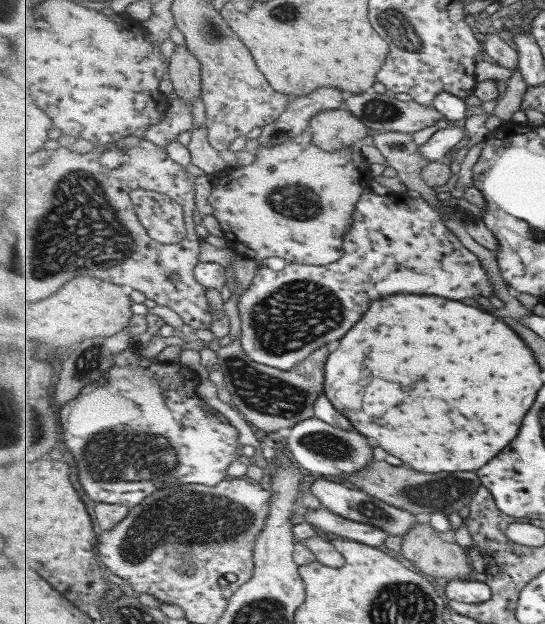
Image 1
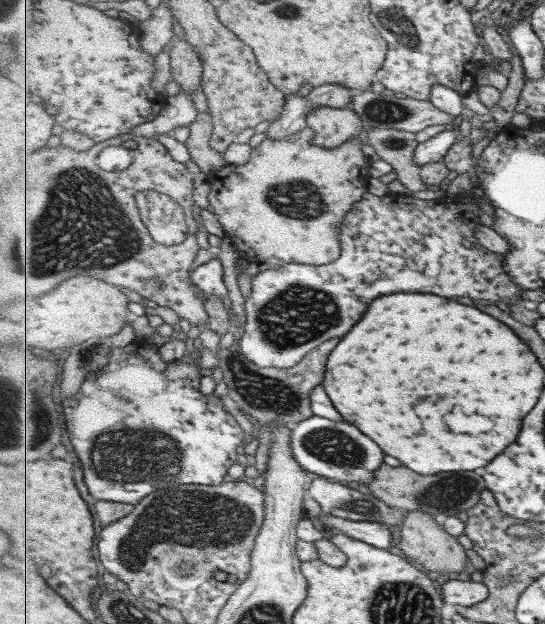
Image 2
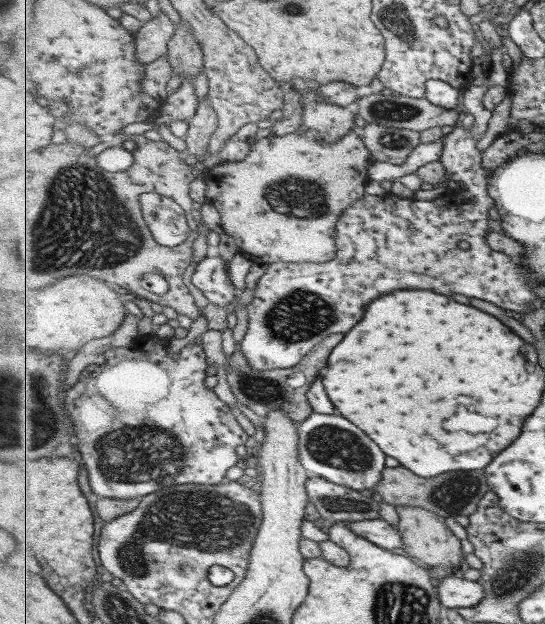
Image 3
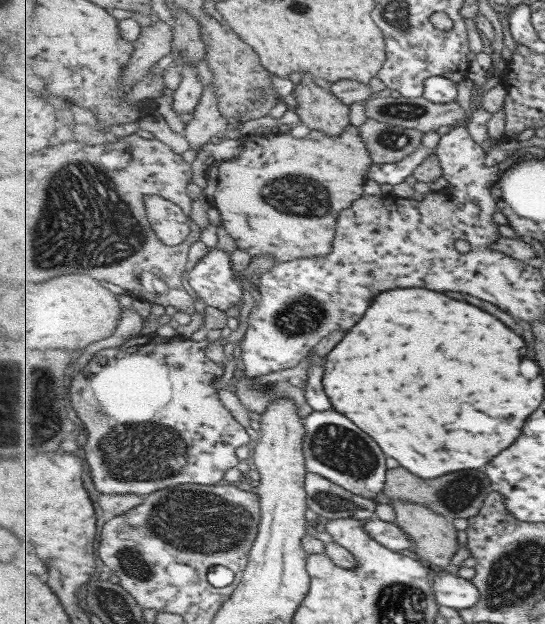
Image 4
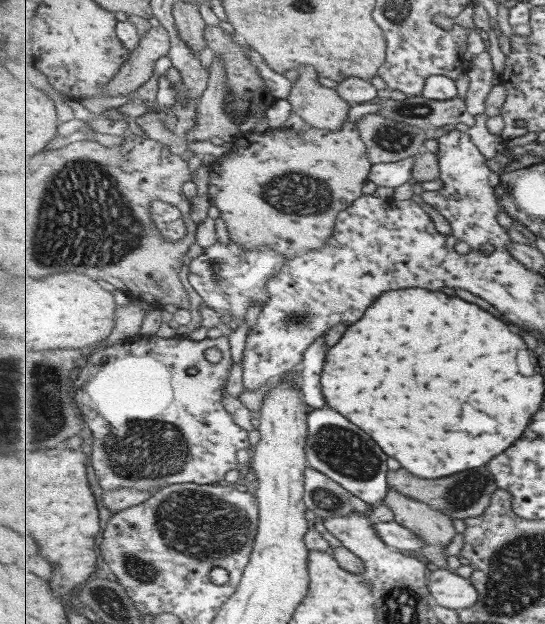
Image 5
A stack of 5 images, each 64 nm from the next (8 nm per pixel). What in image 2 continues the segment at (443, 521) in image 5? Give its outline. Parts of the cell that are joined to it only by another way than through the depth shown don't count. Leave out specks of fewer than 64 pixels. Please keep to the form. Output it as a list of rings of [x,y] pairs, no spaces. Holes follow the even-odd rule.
[[[423,510],[405,511],[405,522],[400,529],[400,543],[398,552],[409,560],[417,561],[424,569],[432,572],[439,578],[445,578],[447,574],[462,573],[464,575],[470,570],[467,559],[467,550],[457,542],[455,536],[443,529],[442,524],[433,514],[427,514]]]

